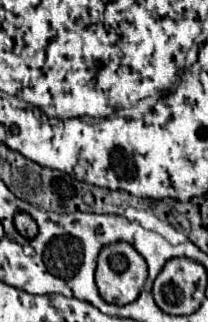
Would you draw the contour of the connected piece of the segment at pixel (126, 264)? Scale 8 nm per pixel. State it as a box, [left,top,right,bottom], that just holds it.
[95,241,147,303]

